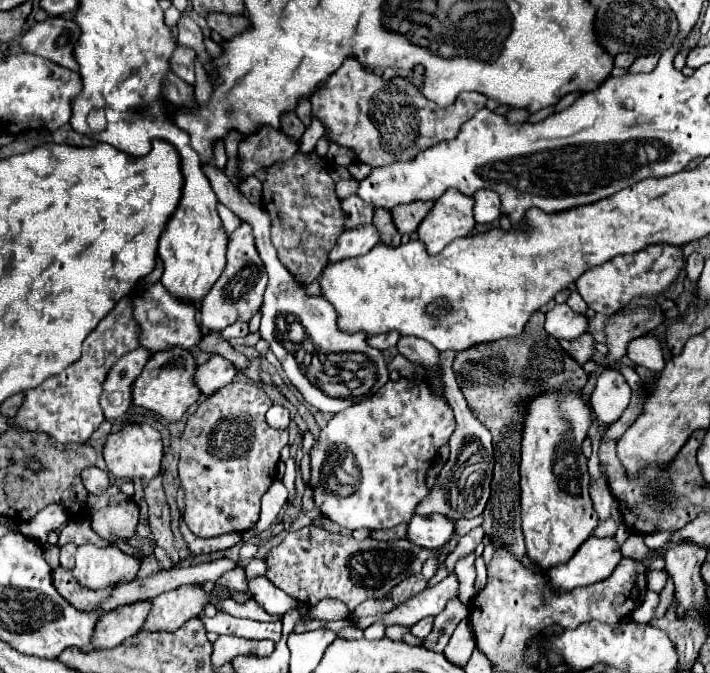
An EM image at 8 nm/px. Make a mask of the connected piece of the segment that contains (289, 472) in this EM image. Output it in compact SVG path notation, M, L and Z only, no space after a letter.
M290 457L285 462L285 474L283 477L283 483L289 491L288 500L292 500L296 496L296 463L293 457Z

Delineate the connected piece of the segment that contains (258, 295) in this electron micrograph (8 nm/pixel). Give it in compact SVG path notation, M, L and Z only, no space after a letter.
M243 222L233 234L229 234L227 268L221 274L221 278L215 282L211 292L203 298L203 304L201 304L201 324L207 330L221 332L229 324L249 322L261 308L261 300L263 300L265 288L267 288L265 266L261 264L259 252L255 248L255 240L253 240L251 228L249 228L249 224Z

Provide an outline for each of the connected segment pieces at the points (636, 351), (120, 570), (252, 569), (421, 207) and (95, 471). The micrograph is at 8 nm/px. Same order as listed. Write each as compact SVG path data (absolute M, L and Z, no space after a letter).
M649 336L631 340L627 346L627 358L653 372L661 372L665 366L665 356L663 356L661 344L657 342L657 338L649 338Z
M83 544L77 548L77 564L71 570L73 578L89 590L103 590L137 578L139 560L123 554L117 548L97 548Z
M253 558L246 566L248 579L264 575L267 570L267 563L264 559Z
M417 202L417 204L403 204L401 208L393 208L391 218L393 224L397 228L397 232L401 234L411 234L417 230L417 226L421 224L421 220L425 218L425 214L431 210L433 202Z
M97 466L81 470L81 482L87 488L89 494L103 494L109 488L109 478L105 470L99 470Z

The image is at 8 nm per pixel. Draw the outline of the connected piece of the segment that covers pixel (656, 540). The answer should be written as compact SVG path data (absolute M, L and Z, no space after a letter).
M657 532L657 534L649 534L649 536L645 536L645 546L647 546L649 550L655 550L655 548L659 548L659 544L665 544L665 540L671 538L671 536L673 536L671 532Z

